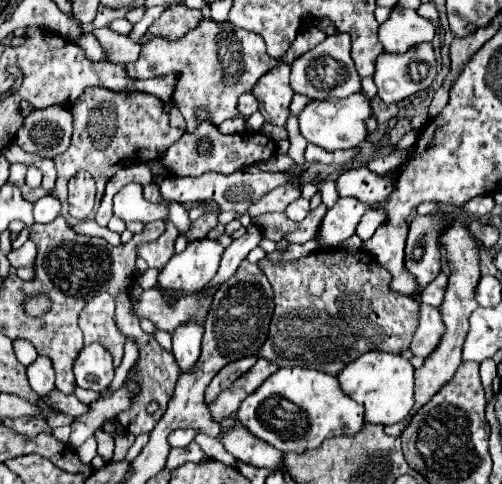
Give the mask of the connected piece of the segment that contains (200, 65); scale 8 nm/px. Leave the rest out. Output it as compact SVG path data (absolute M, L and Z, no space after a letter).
M204 18L198 28L186 32L186 36L178 40L168 40L162 36L150 36L148 42L142 44L140 56L134 64L126 66L126 74L132 80L148 80L156 76L166 74L178 74L176 88L172 94L172 100L176 102L178 110L182 112L186 120L186 132L194 130L198 126L196 110L206 110L210 116L210 122L218 126L220 122L235 117L243 117L238 110L238 98L244 92L250 92L260 76L264 76L268 70L280 63L290 64L294 58L306 54L312 50L318 42L322 42L326 34L316 26L306 26L298 32L294 44L288 48L288 52L280 59L272 58L266 52L266 42L256 32L248 32L242 28L236 28L232 22L214 22L212 18Z

